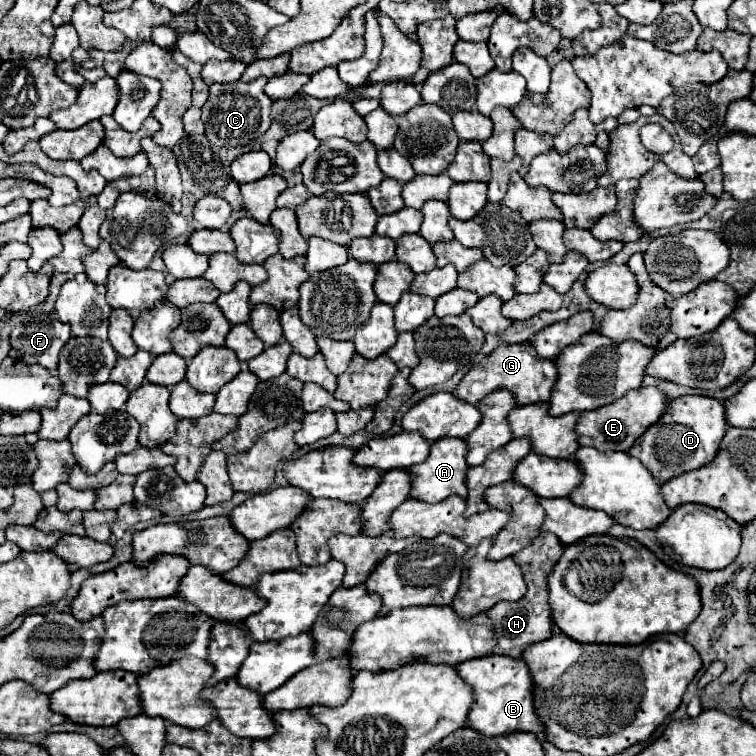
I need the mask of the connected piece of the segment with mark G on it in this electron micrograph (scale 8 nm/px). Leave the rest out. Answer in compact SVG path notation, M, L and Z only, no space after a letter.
M524 341L524 343L514 343L514 345L498 345L488 357L482 359L476 367L472 367L462 381L456 387L456 397L470 405L478 405L488 393L496 389L508 389L514 393L518 405L528 405L528 403L542 403L550 401L550 393L554 389L554 383L558 379L558 369L556 361L546 361L544 357L538 357L534 353L534 347Z

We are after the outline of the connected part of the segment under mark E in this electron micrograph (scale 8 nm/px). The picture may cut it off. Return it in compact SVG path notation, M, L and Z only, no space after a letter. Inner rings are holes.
M658 387L634 389L610 405L604 405L594 411L584 411L576 425L580 435L578 441L580 445L594 447L598 451L628 451L630 445L634 445L634 441L642 437L642 433L646 433L646 429L654 425L658 417L662 417L662 413L666 411L666 405L668 405L668 397L664 395L662 389Z

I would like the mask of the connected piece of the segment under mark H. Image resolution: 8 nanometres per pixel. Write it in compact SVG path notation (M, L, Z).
M540 533L532 541L530 547L526 547L514 555L516 563L522 567L528 591L520 601L512 601L512 603L500 601L488 611L488 617L492 619L492 629L496 633L500 649L506 651L512 647L528 647L536 641L544 641L544 639L552 637L554 621L552 621L552 609L550 609L550 601L548 601L548 575L552 573L554 565L562 557L564 549L566 547L562 547L562 543L558 541L558 537L554 537L554 533Z

